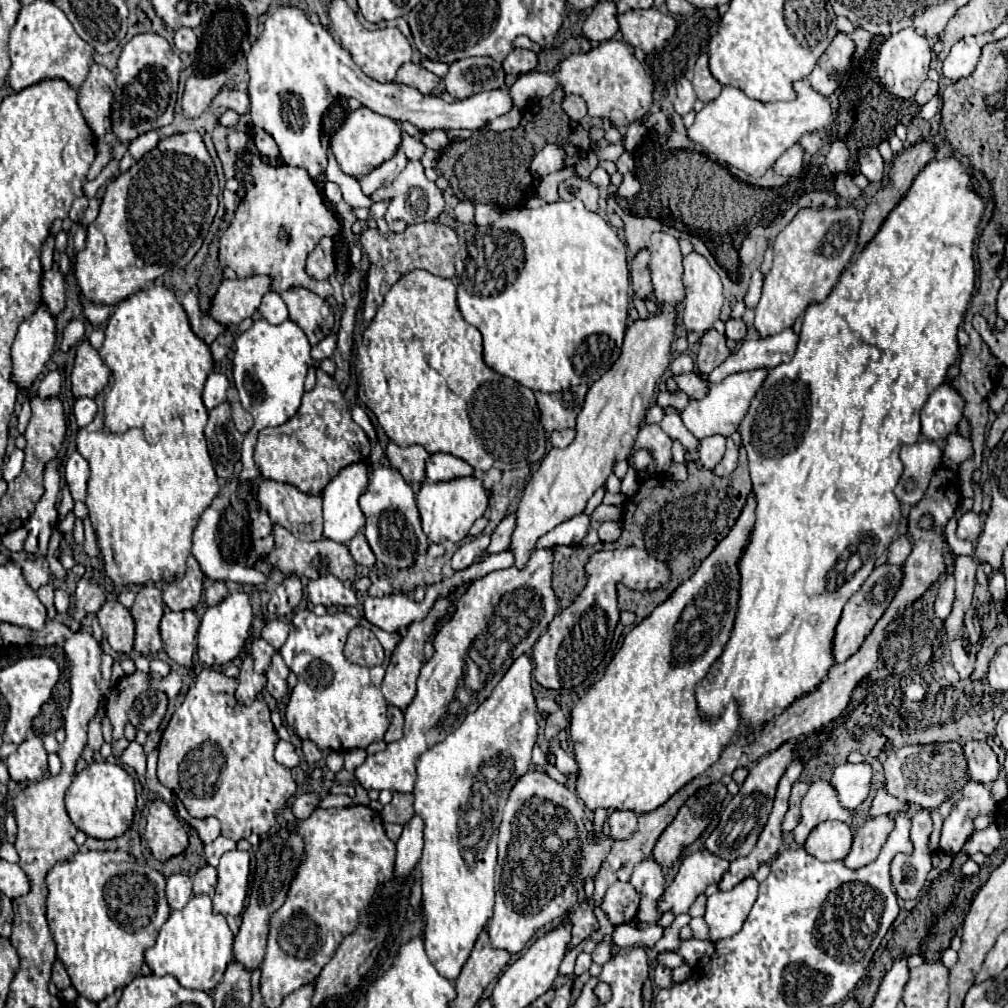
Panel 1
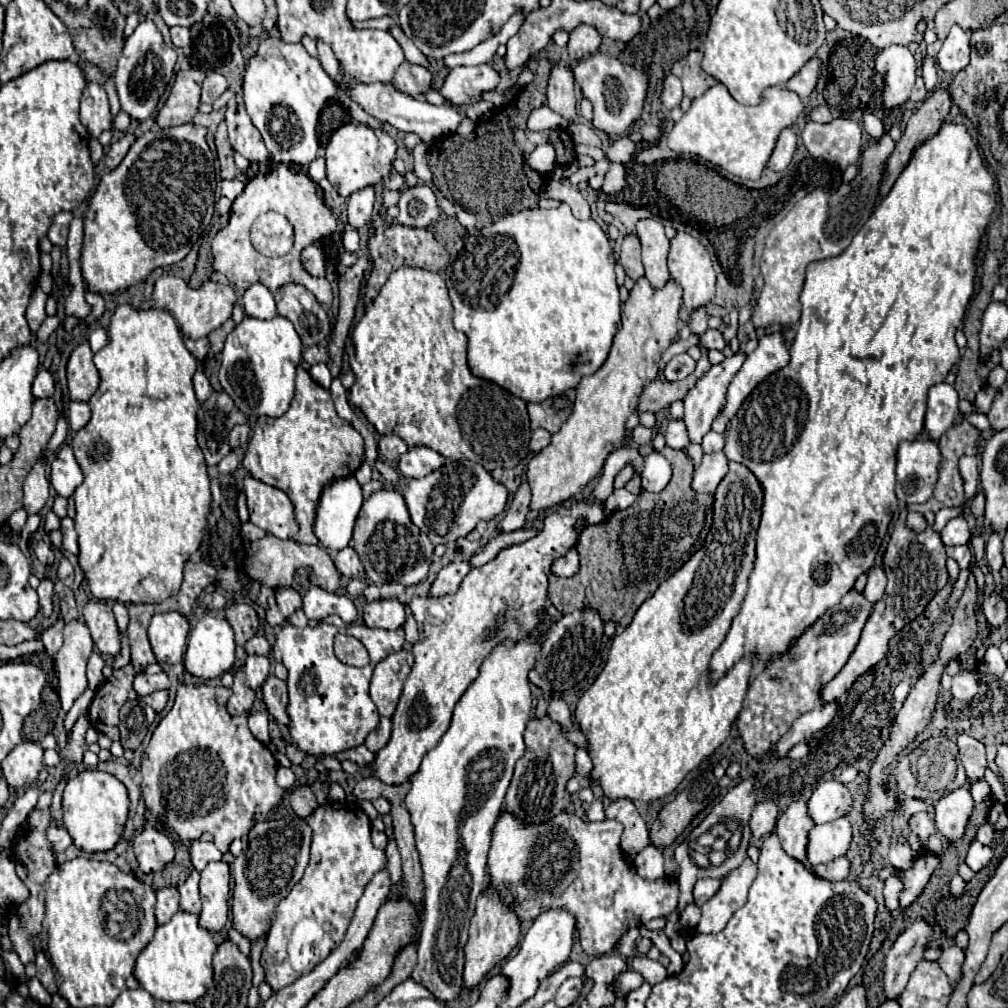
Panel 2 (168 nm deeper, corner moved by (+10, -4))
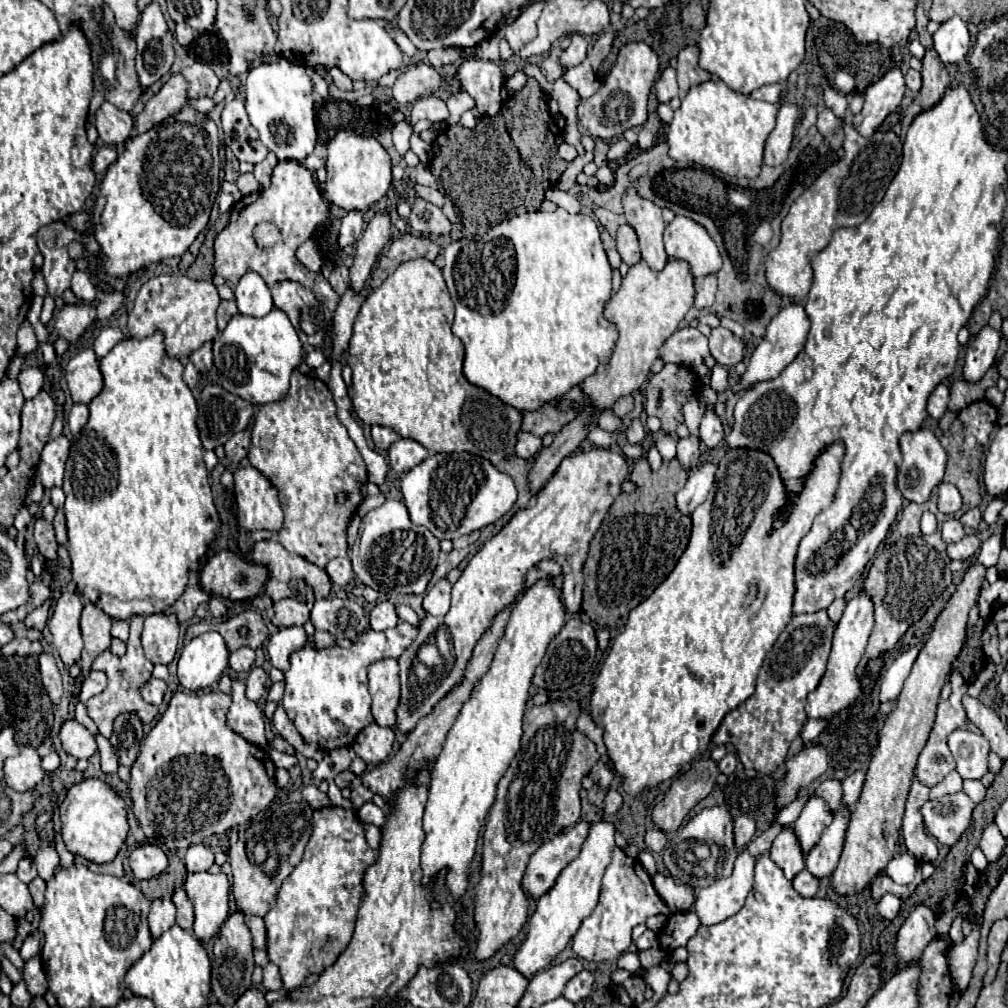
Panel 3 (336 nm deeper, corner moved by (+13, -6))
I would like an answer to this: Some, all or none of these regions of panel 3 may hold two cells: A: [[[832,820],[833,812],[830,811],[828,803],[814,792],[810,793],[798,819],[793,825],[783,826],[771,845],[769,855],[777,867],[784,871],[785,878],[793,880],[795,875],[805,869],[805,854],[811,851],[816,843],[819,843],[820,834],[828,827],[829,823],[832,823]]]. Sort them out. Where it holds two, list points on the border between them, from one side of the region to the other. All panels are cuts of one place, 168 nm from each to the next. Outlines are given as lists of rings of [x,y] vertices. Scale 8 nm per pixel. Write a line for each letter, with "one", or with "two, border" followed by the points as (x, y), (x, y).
A: two, border (793, 825), (793, 831), (799, 846), (805, 853)

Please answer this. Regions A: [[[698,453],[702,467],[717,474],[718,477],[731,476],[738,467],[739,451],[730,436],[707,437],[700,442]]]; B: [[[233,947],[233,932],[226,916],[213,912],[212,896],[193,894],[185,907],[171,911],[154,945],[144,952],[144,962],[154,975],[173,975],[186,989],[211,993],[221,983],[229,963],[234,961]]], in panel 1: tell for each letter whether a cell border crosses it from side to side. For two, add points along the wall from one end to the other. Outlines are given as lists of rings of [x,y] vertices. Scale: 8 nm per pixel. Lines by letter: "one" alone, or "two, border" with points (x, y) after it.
A: two, border (726, 438), (724, 453), (720, 461), (712, 469), (712, 472)
B: one

